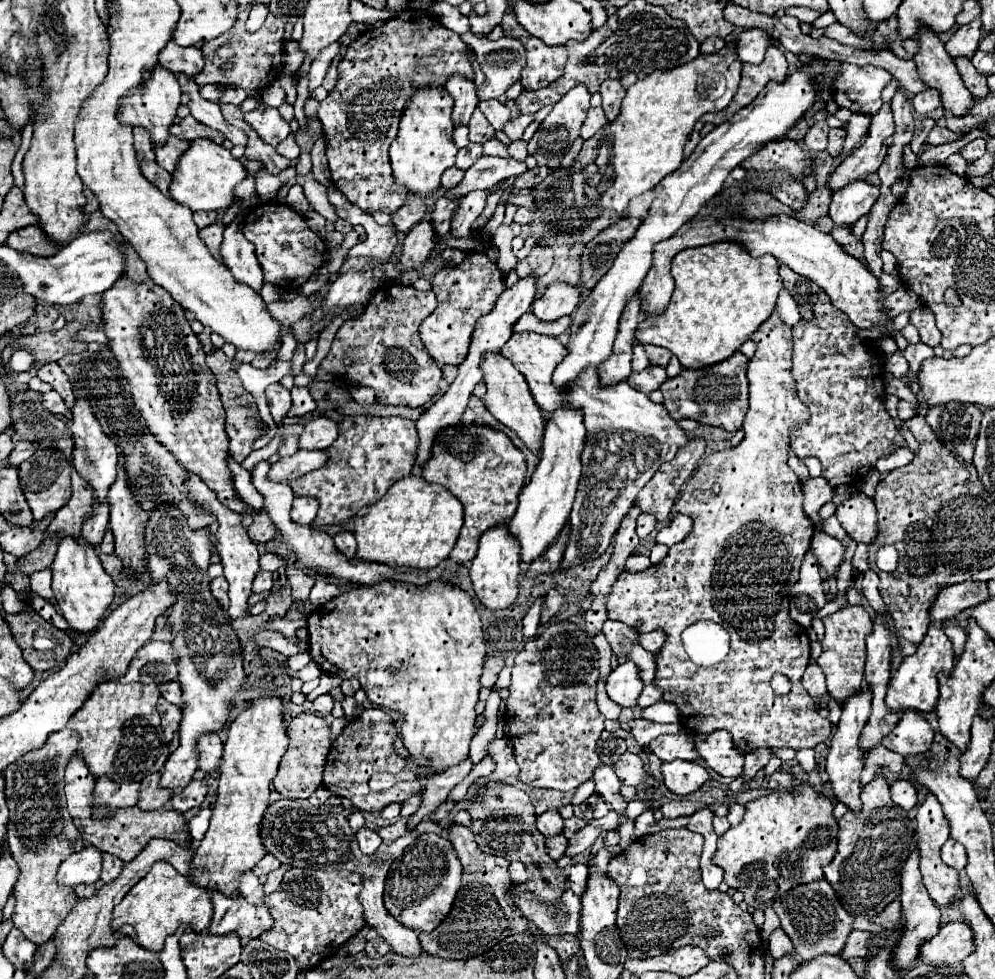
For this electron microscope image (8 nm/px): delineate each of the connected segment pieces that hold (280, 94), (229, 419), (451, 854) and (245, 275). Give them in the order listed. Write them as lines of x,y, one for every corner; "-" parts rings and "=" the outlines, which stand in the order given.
274,81
268,86
268,89
262,91
262,101
266,105
272,105
272,107
280,107
284,103
284,89
282,89
278,81
=
214,349
206,355
206,363
212,369
212,373
216,375
216,385
218,385
224,409
226,409
226,433
230,437
230,455
232,455
234,461
242,463
254,449
252,445
254,445
254,437
256,437
256,425
254,425
254,419
250,419
258,413
254,397
242,387
238,375
236,375
236,367
240,365
238,359
228,361
226,355
222,353
222,349
=
424,833
394,859
384,891
386,909
406,927
432,931
450,911
452,901
460,889
462,865
456,857
452,843
436,833
=
232,221
224,231
224,241
220,245
220,255
224,265
230,269
232,277
238,283
244,283
256,291
262,287
262,269
254,255
254,245
244,239
242,225

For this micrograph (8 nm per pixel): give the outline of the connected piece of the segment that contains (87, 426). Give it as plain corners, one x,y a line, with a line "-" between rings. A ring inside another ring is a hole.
76,395
74,407
72,407
72,419
68,421
68,429
70,429
70,435
74,439
74,467
92,485
96,499
104,501
110,485
116,479
118,447
114,447
114,441
102,431
98,419
94,419
94,411
90,407
90,401
82,399
82,395

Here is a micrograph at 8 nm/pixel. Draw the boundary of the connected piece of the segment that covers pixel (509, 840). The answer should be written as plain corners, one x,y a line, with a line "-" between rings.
486,781
484,785
472,785
470,789
470,799
462,801
464,809
472,817
472,831
476,837
478,847
484,853
490,855
500,855
506,857
508,861
522,861
528,871
528,881
526,887
528,891
544,905
548,905
554,911
554,919
558,923
564,923
568,915
560,909
560,899
562,893
566,891
566,875
564,871
556,865
554,859
550,859
546,851
546,837
536,831
536,811
530,801
530,797
504,781

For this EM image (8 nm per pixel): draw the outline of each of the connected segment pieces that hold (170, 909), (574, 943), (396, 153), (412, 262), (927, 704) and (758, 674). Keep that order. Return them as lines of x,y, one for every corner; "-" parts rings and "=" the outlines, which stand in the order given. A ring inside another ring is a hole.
158,861
152,865
148,875
142,877
114,907
112,927
118,929
120,925
130,923
138,933
138,945
150,951
160,951
166,935
174,933
180,923
192,923
200,927
200,931
204,931
212,915
214,907
210,903
208,891
190,883
190,879
186,875
180,875
168,861
=
556,935
556,937
548,937
548,943
550,943
550,947
556,949
556,953
560,955
560,961
562,961
562,963
566,963
574,953
576,953
576,955
582,953
582,951
580,951
578,939
572,937
572,935
=
418,89
414,99
404,109
400,129
390,145
390,163
394,171
394,183
418,197
432,197
440,189
440,177
446,169
454,167
454,155
458,147
452,141
452,97
444,89
=
426,219
416,223
404,239
404,251
400,257
402,265
406,269
418,269
428,259
428,255
436,245
438,245
438,235
434,229
434,221
=
930,623
930,629
924,637
924,641
918,645
918,651
910,657
904,657
902,665
890,679
888,695
886,695
886,705
892,711
898,709
918,709
918,711
932,711
936,701
938,701
938,673
950,673
954,665
954,649
952,641
944,635
942,627
938,623
=
774,311
768,321
750,337
756,341
756,355
748,363
750,383
750,407
744,419
744,439
740,445
722,453
712,453
696,469
686,483
682,495
674,503
678,513
690,515
694,521
692,533
678,545
670,547
668,557
652,565
642,573
622,571
608,595
608,619
622,621
638,627
640,633
662,629
666,643
656,655
656,679
654,683
664,691
662,699
676,703
680,709
680,723
692,733
712,733
726,729
732,733
734,745
748,753
758,747
790,747
804,749
816,747
832,733
832,725
816,709
816,701
802,687
800,679
808,665
810,641
808,631
790,619
786,587
798,581
798,569
810,547
814,525
802,511
802,483
788,467
790,435
796,427
802,427
808,419
808,407
798,399
794,379
790,375
792,355
792,331
786,327
-
720,483
720,493
714,495
710,487
-
710,619
722,623
730,633
730,653
726,661
714,667
696,667
682,647
682,631
700,621
-
774,673
790,677
792,691
788,695
776,695
770,687

